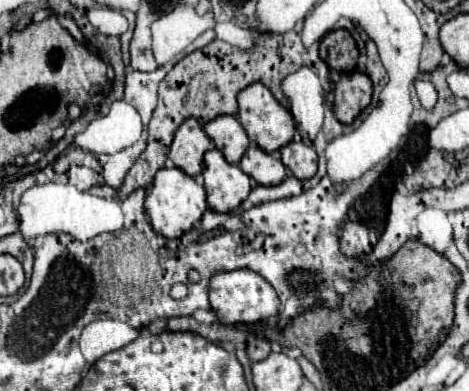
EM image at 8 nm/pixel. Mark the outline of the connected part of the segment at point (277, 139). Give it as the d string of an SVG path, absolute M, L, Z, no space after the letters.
M255 83L255 85L249 85L247 89L243 89L237 95L237 101L239 101L239 121L245 127L249 139L259 149L263 149L265 153L273 153L293 141L295 121L293 121L291 113L285 107L281 107L275 101L275 97L271 97L271 91L263 83Z

